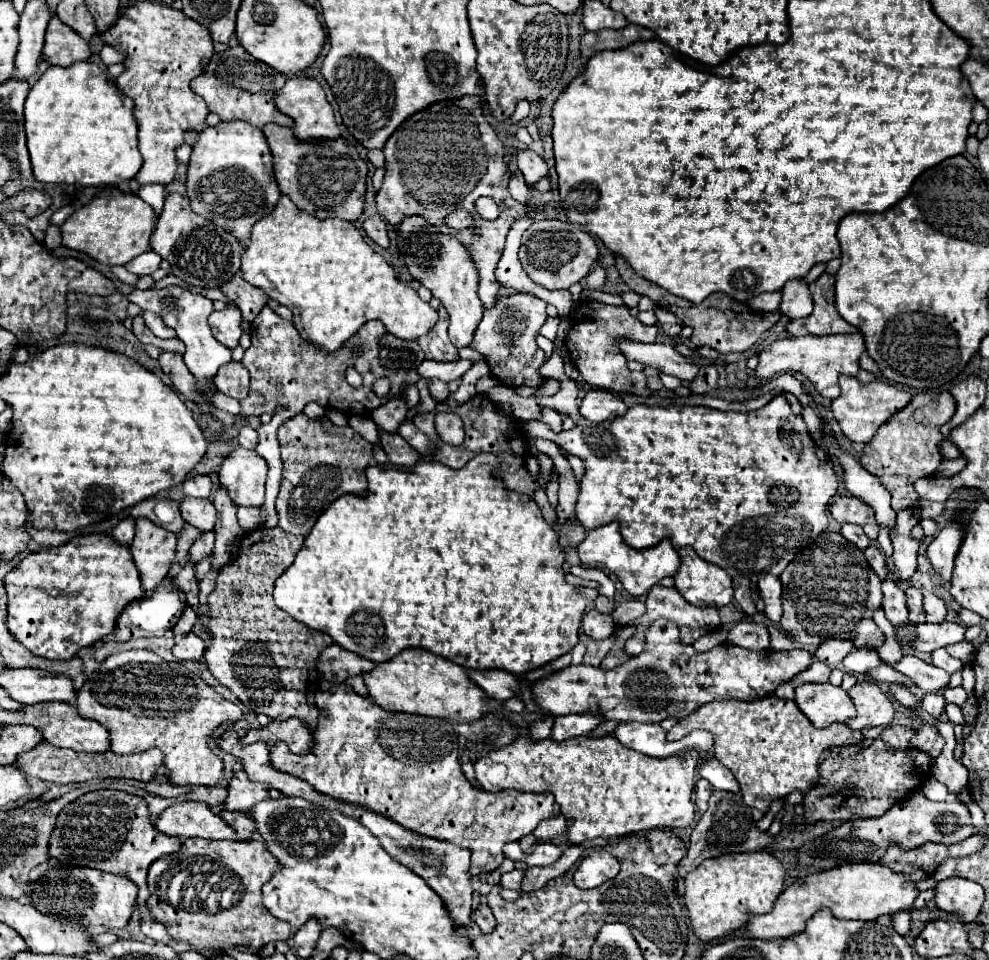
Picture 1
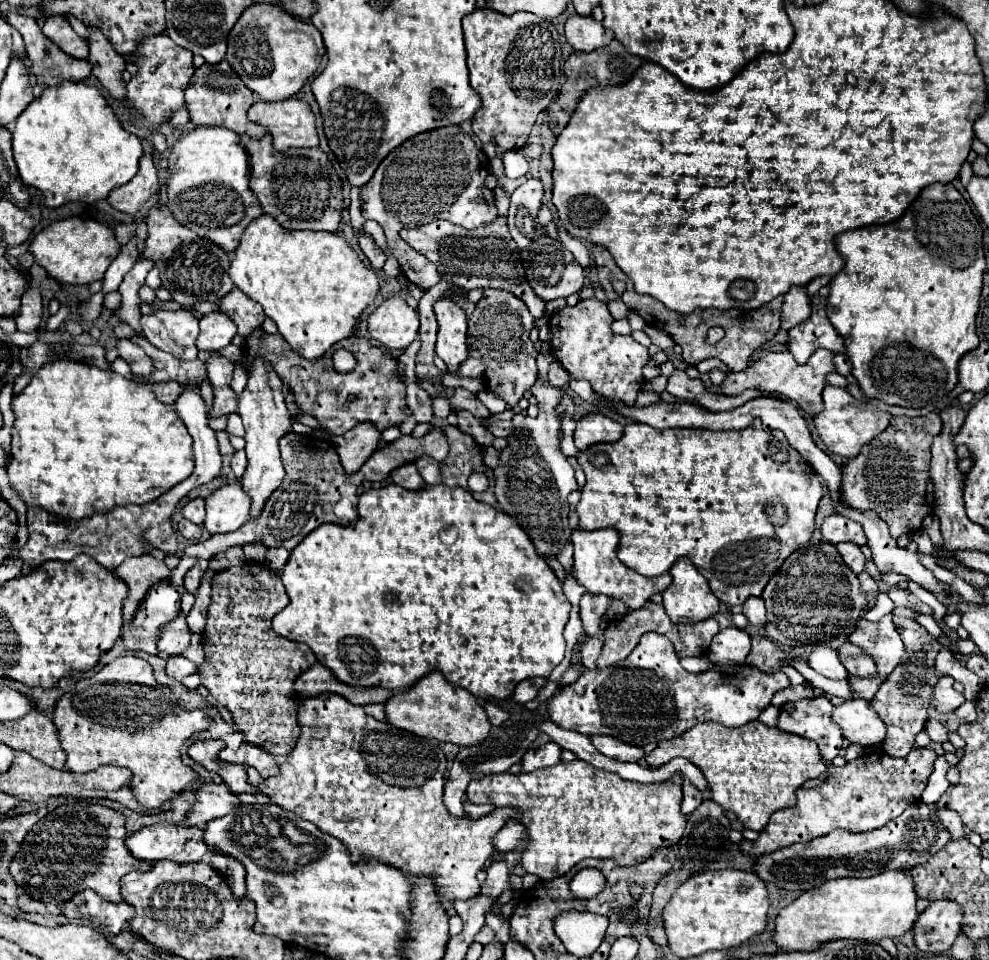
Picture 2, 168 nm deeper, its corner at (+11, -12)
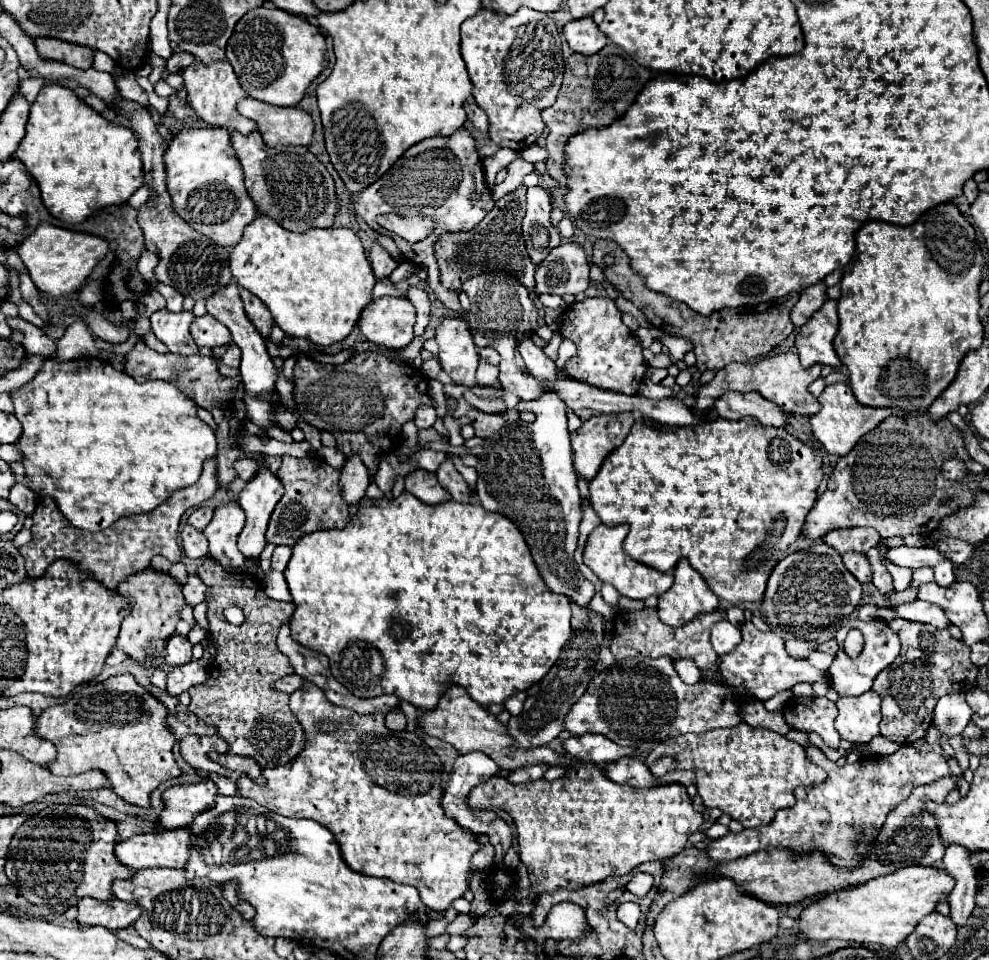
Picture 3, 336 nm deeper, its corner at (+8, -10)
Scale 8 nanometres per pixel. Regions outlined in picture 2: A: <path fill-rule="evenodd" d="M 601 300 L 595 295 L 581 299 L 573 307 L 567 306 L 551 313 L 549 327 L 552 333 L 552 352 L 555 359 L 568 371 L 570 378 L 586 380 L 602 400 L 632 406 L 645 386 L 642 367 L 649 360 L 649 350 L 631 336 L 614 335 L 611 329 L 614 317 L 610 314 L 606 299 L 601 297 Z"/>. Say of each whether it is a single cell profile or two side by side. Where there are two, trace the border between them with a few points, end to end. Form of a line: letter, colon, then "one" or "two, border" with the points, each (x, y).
A: one

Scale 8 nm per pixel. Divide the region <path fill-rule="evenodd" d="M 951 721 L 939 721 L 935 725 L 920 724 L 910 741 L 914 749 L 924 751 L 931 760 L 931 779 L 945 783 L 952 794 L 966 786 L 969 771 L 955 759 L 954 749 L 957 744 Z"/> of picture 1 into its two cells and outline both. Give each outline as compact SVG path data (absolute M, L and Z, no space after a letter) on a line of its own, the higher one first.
M939 721L935 723L935 728L945 740L945 746L941 755L931 764L931 779L945 783L952 794L961 791L966 786L969 771L955 759L954 749L957 744L954 725L951 721Z
M925 722L916 728L916 734L911 739L910 745L914 749L926 752L929 760L934 762L941 755L945 740L935 726Z

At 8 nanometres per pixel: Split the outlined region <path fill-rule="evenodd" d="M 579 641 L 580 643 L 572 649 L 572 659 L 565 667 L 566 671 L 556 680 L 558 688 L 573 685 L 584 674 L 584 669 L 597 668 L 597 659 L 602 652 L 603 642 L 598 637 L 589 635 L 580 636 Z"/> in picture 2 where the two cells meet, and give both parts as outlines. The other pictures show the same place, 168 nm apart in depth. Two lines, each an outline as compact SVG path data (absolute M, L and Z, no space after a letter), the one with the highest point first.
M589 635L579 637L580 643L578 643L578 645L572 649L572 659L570 659L568 666L565 667L566 671L564 671L562 676L556 680L556 683L558 683L558 688L573 685L573 683L584 674L583 663L581 660L581 649L583 643L586 642L587 639L589 639Z
M589 637L589 639L583 643L581 660L585 670L597 668L597 659L598 656L600 656L600 652L602 652L602 648L603 642L598 639L598 637Z

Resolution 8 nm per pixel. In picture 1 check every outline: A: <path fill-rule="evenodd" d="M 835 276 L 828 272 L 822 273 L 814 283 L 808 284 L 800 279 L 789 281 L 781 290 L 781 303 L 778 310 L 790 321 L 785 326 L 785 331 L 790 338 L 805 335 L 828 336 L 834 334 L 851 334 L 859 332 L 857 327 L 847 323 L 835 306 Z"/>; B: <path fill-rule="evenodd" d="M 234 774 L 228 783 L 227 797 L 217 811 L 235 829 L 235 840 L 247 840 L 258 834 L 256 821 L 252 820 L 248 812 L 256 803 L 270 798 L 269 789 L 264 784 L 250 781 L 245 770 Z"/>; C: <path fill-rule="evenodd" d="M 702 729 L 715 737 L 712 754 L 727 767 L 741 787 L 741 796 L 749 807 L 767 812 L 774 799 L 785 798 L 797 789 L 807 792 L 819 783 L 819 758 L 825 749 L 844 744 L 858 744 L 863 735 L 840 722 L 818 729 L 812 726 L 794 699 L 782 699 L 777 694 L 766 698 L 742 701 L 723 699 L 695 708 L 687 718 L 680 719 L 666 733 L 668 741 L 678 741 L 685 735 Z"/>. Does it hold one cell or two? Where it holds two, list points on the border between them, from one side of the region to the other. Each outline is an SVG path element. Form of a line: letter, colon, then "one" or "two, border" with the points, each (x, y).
A: two, border (808, 284), (808, 291), (812, 299), (812, 310), (804, 317), (795, 317), (790, 320)
B: two, border (221, 807), (226, 810), (247, 812)
C: one

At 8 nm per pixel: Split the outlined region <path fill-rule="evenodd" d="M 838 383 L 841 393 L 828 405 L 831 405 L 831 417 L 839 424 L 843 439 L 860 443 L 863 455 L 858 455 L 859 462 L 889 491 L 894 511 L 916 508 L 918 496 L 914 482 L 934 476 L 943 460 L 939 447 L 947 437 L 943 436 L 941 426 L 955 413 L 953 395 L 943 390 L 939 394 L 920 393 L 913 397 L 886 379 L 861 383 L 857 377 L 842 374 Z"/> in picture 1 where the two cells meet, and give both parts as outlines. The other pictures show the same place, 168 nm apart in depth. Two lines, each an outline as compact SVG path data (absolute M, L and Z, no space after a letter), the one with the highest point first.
M841 374L838 383L841 393L828 403L833 411L831 417L839 424L843 439L851 439L853 443L860 443L859 446L869 443L879 427L882 427L883 423L898 413L900 409L906 407L912 399L911 393L899 389L896 384L891 384L886 379L861 383L857 377Z
M943 390L939 394L931 395L929 393L920 393L919 395L912 396L911 402L900 409L898 413L892 415L887 422L883 423L882 427L873 436L869 443L862 445L863 455L858 455L860 464L866 471L879 478L879 482L883 483L885 489L891 495L891 508L898 512L902 509L916 508L918 504L918 496L914 490L914 482L919 478L926 478L934 476L936 469L942 463L942 455L940 454L940 444L947 438L941 432L941 426L945 425L956 410L956 402L951 395L951 392Z

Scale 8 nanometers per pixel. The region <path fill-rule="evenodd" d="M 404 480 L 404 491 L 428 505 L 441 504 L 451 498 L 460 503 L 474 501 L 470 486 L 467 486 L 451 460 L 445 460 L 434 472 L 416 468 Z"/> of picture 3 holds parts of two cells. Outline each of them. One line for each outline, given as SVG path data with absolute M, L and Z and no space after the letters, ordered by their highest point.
M445 460L443 464L434 471L437 480L443 489L451 495L454 501L470 503L474 501L474 494L463 480L463 476L457 472L451 460Z
M416 468L408 473L404 480L404 491L408 491L428 505L441 504L452 498L440 485L434 472Z

